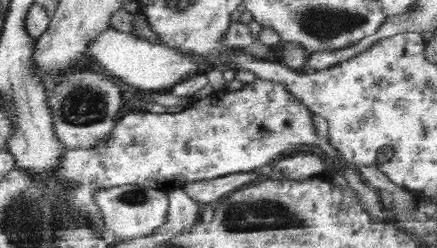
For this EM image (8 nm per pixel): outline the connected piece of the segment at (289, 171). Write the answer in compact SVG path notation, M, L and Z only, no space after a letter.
M299 151L294 156L283 156L276 161L284 179L303 181L326 173L326 164L318 154Z

